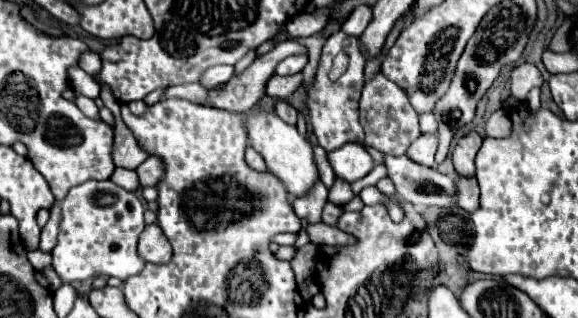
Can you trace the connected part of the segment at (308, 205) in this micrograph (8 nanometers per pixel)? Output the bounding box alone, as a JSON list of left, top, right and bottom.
[293,182,327,224]

